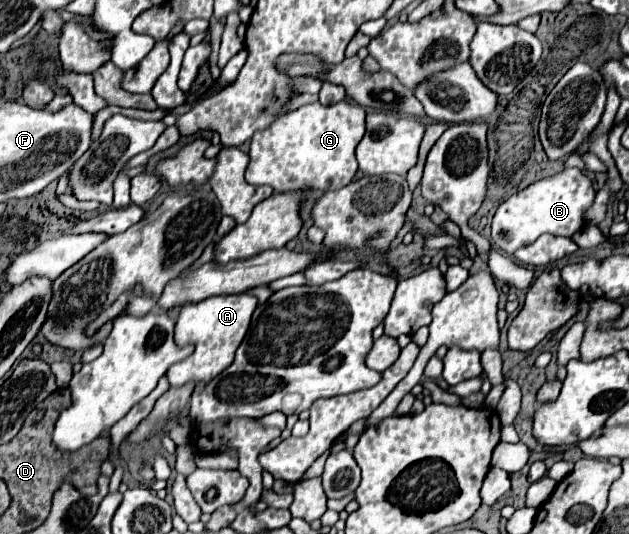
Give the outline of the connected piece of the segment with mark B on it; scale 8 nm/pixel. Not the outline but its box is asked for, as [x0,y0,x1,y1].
[492,168,596,256]

